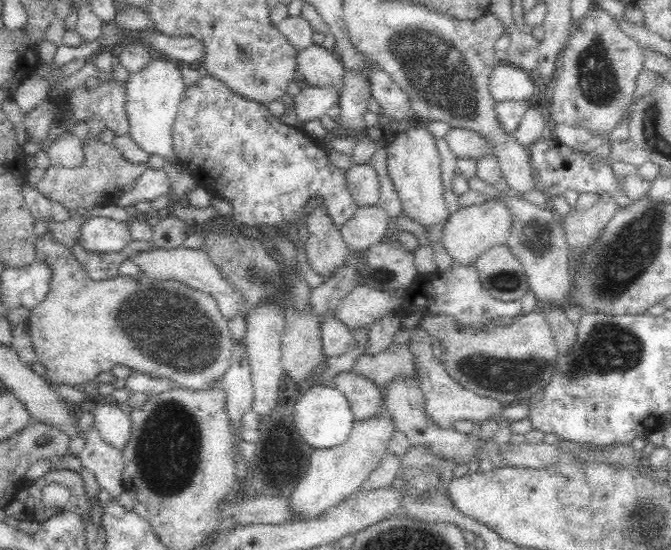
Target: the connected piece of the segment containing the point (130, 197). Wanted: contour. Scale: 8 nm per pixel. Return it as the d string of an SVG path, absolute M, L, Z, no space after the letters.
M146 165L142 174L132 184L132 188L121 194L117 205L125 207L136 205L138 202L145 200L154 200L154 198L169 190L170 185L169 176L163 168L154 169Z

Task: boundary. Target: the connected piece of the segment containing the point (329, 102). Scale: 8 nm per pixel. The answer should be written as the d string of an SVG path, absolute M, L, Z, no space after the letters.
M302 84L301 89L300 93L292 96L290 112L303 123L319 120L322 115L326 115L328 108L337 104L340 99L338 93L326 88L314 88Z

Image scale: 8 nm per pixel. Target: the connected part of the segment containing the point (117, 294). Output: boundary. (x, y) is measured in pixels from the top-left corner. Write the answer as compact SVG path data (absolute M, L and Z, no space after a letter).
M46 234L38 240L35 246L37 260L45 260L52 265L54 269L54 278L52 278L52 286L48 291L48 296L44 298L44 302L40 302L38 306L32 309L30 314L30 335L32 335L32 343L34 349L38 353L38 359L42 366L47 368L46 379L56 384L78 385L83 383L98 382L95 377L100 372L109 372L114 365L120 364L128 366L136 372L148 375L153 379L168 379L172 381L177 388L186 389L189 391L202 392L207 391L215 386L216 383L228 372L230 365L232 365L232 358L234 356L234 340L230 328L228 328L228 321L222 317L220 305L218 301L208 293L202 293L190 288L184 281L178 279L168 278L165 280L152 279L148 273L142 271L140 278L132 278L132 276L119 276L110 278L109 280L102 280L102 282L94 282L90 280L83 270L84 266L78 262L78 259L70 252L70 249L52 239L50 235Z

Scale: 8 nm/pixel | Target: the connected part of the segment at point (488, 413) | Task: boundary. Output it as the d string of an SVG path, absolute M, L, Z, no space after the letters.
M418 326L418 334L414 336L414 342L412 346L409 346L410 351L418 357L419 364L419 377L421 383L419 387L424 393L428 415L432 417L434 423L438 423L440 427L444 429L453 429L453 423L458 420L470 420L473 424L481 424L488 420L494 420L498 424L498 432L502 432L504 439L502 442L509 440L512 434L514 422L510 418L506 418L504 409L506 404L496 398L490 398L489 396L480 396L467 388L464 388L461 384L458 384L446 371L445 367L441 365L433 356L433 350L431 348L431 338L424 329Z

